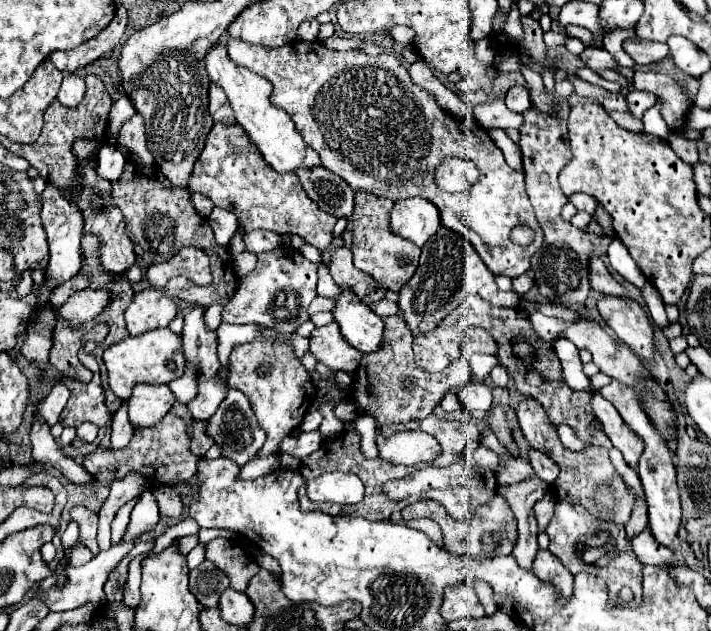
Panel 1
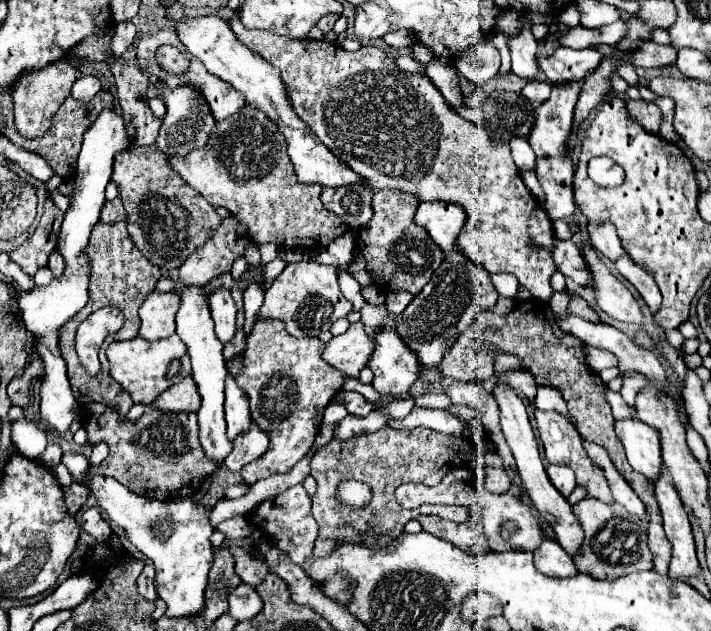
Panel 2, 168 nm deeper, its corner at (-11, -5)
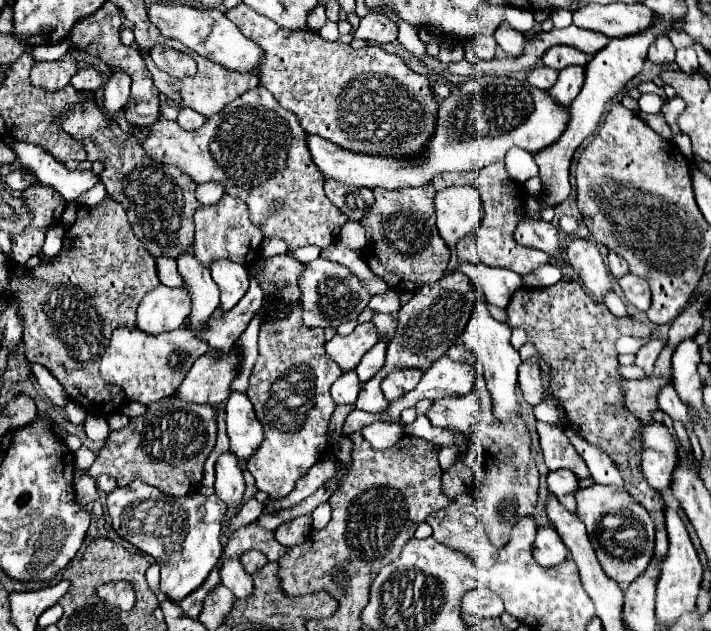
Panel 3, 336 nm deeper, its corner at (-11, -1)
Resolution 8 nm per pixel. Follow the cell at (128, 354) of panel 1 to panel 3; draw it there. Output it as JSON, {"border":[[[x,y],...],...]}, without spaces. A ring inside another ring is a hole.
{"border":[[[118,327],[112,333],[110,345],[102,357],[100,373],[106,383],[122,387],[128,399],[136,399],[144,405],[150,405],[154,401],[174,395],[182,379],[190,371],[192,363],[208,349],[210,347],[206,341],[200,341],[184,327],[162,335],[146,335],[138,327]]]}

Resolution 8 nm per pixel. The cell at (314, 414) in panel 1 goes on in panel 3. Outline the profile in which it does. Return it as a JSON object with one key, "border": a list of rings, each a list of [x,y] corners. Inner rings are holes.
{"border":[[[354,371],[342,373],[340,379],[336,379],[336,383],[332,385],[332,397],[334,397],[336,405],[356,403],[358,391],[360,391],[360,381],[358,381],[358,375]]]}

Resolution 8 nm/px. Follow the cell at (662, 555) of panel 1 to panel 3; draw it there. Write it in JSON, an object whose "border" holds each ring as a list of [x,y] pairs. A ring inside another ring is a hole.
{"border":[[[568,427],[564,429],[564,433],[570,439],[570,443],[574,445],[574,449],[580,453],[580,457],[586,461],[586,467],[590,469],[590,475],[596,483],[616,485],[618,489],[624,487],[624,481],[622,481],[618,467],[612,463],[612,459],[600,447],[590,445],[586,439],[582,439],[576,431],[572,431]]]}

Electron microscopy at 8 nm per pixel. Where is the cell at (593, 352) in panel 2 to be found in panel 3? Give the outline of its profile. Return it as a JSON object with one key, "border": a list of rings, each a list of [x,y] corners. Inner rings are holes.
{"border":[[[622,337],[616,347],[618,347],[618,353],[624,355],[624,353],[636,353],[644,343],[648,343],[650,337],[642,337],[642,339],[636,339],[636,337]]]}

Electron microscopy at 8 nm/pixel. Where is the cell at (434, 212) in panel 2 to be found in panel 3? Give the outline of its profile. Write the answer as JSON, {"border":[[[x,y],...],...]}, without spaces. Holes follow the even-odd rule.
{"border":[[[448,187],[436,193],[436,227],[450,249],[482,219],[482,203],[472,187]]]}

